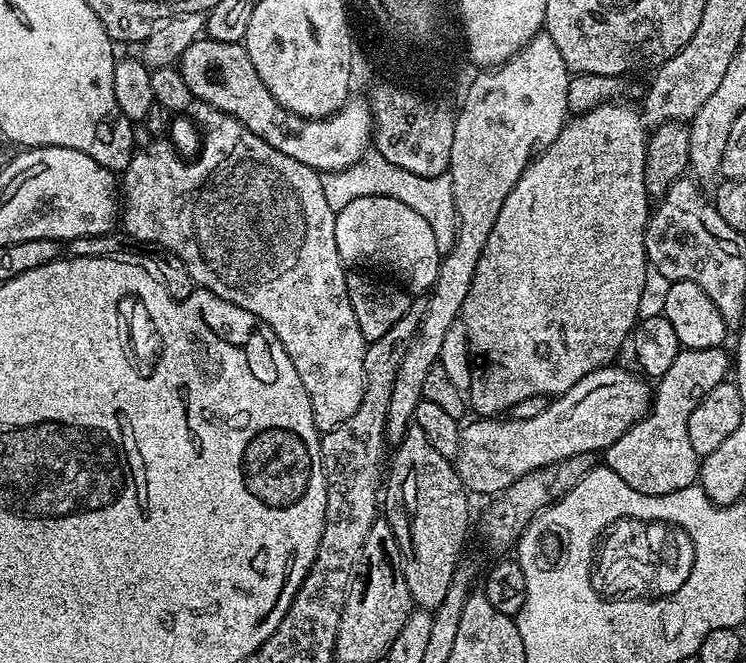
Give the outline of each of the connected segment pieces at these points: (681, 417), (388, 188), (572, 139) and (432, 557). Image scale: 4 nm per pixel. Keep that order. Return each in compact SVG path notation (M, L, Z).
M684 348L674 358L670 370L666 370L663 379L672 387L676 397L665 404L653 403L637 424L618 442L614 442L606 450L611 467L622 470L626 482L643 494L662 495L671 491L682 490L697 483L700 475L701 457L697 456L694 446L690 446L690 414L694 406L705 394L703 387L696 388L692 396L680 396L684 388L692 384L692 380L708 380L707 382L724 382L730 376L730 356L719 348Z
M369 150L357 164L346 170L326 172L321 175L322 194L326 194L326 203L332 212L338 213L346 202L354 198L370 198L371 196L389 196L398 198L398 202L410 206L420 217L426 218L430 231L434 233L434 242L438 242L440 253L449 252L456 237L456 211L452 197L452 180L447 174L443 176L419 176L410 174L410 170L402 170L402 166L394 166L394 162L386 162L382 154Z
M601 102L589 112L573 115L564 129L554 138L554 142L533 155L526 170L518 178L514 190L502 202L502 210L498 210L498 218L494 222L494 230L490 230L490 238L486 238L486 246L478 258L478 270L474 270L474 282L470 282L470 294L466 294L466 302L460 311L460 319L466 326L466 338L470 338L470 354L472 355L472 391L470 408L484 418L496 418L507 413L518 402L535 396L548 396L551 388L563 390L582 382L586 374L599 368L609 367L612 360L620 352L620 347L629 343L632 329L641 319L640 303L644 300L644 287L648 284L650 265L644 231L650 215L650 197L646 190L646 146L650 135L641 113L636 112L628 104L620 102Z
M409 426L393 452L396 453L393 456L391 453L392 465L386 468L382 512L394 530L404 558L404 577L413 605L417 609L434 610L446 598L452 575L462 560L460 550L468 532L470 493L460 481L453 461L438 454L426 442L426 434L420 428Z

